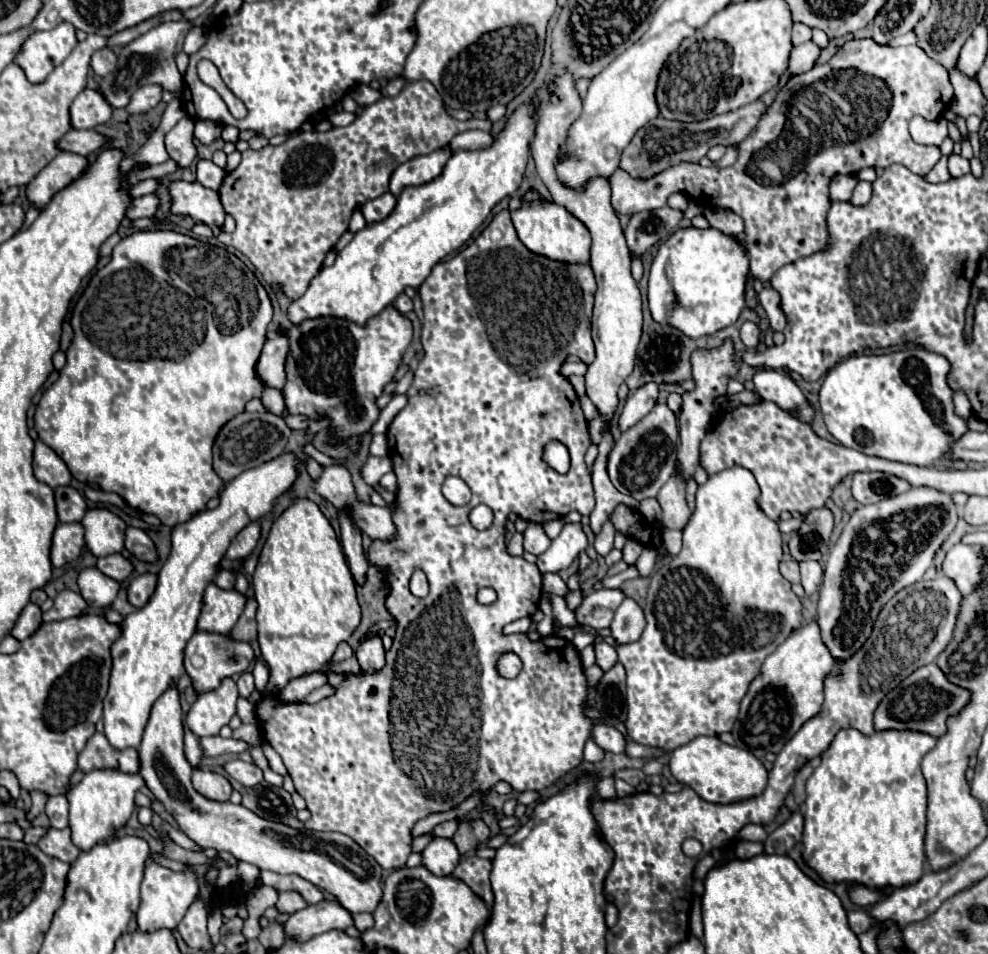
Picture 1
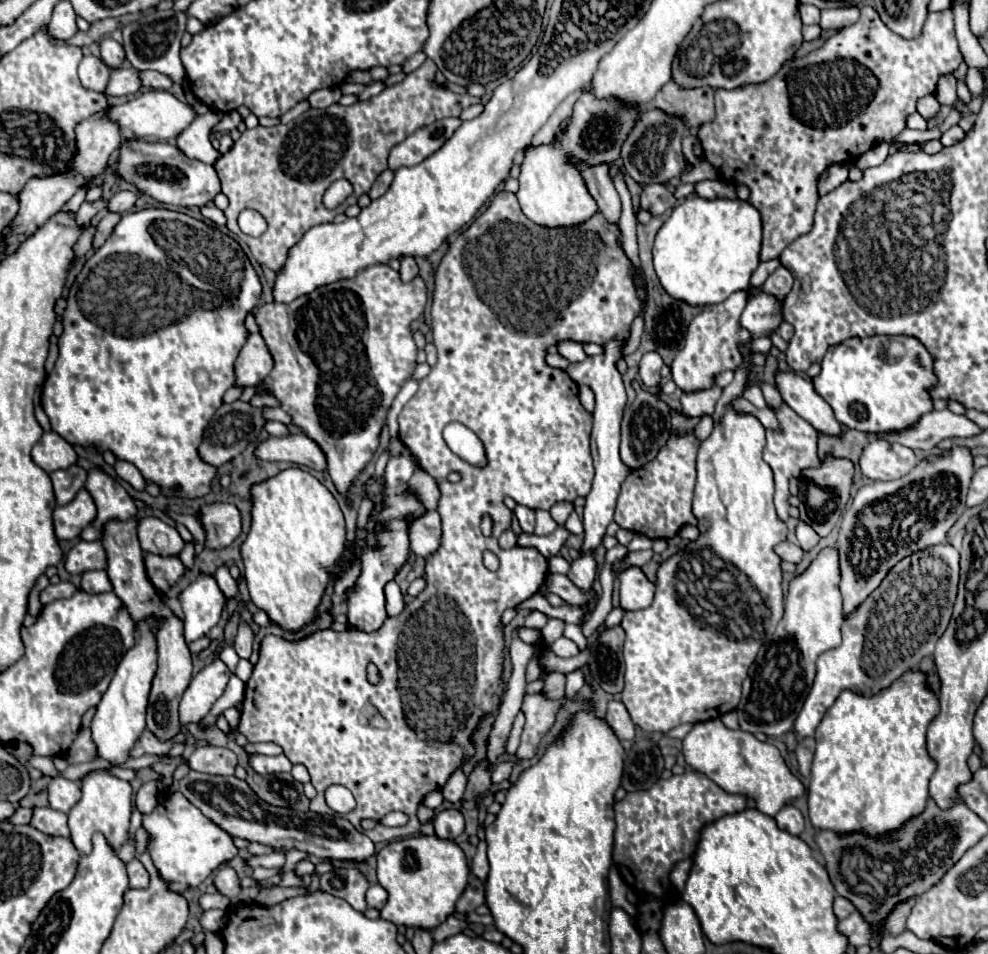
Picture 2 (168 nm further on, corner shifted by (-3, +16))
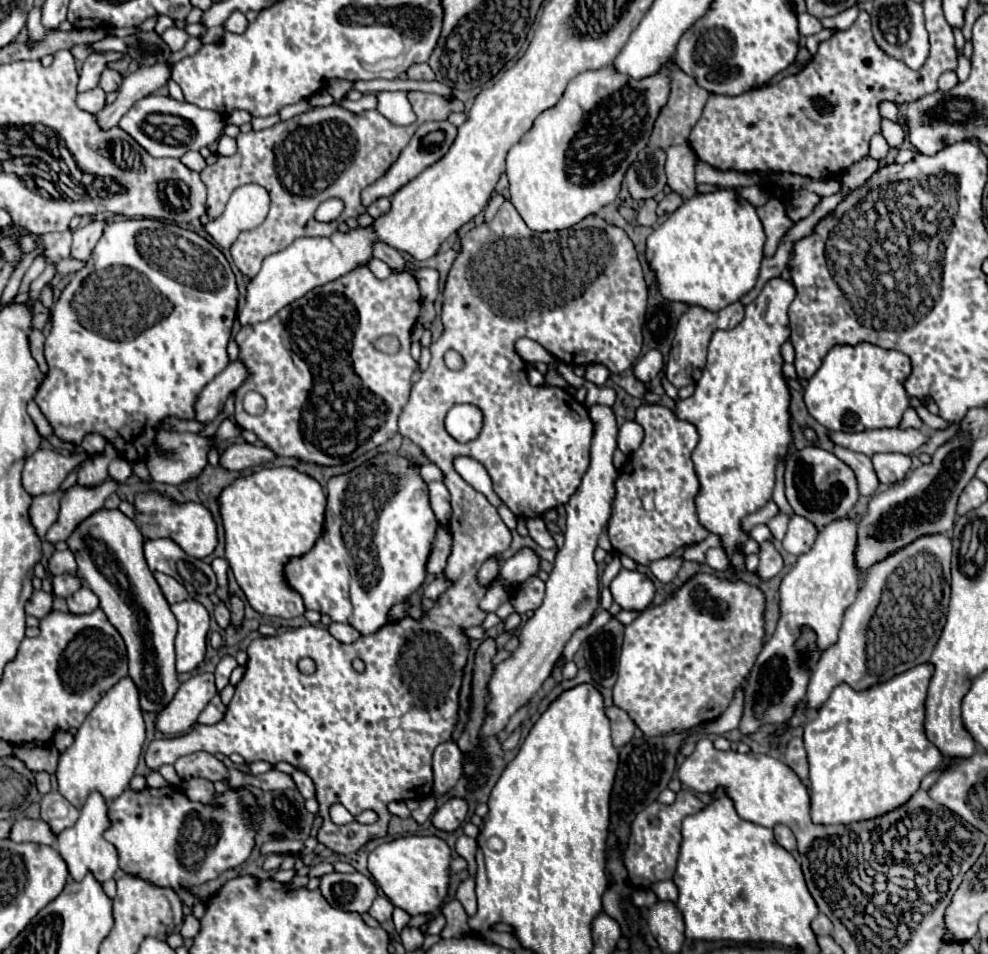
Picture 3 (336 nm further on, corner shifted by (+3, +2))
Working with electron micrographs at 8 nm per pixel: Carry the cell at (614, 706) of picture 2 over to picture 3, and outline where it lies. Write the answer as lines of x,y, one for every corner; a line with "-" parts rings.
611,706
605,710
607,718
611,720
611,730
613,730
613,746
621,748
625,746
625,742
629,742
633,738
635,732
635,724
633,720
627,716
627,712
623,712
617,706

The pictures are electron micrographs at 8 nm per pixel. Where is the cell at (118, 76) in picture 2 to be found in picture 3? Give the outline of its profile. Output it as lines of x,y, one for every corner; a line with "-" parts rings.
93,88
93,90
87,90
87,92
81,92
77,96
77,106
85,112
91,112
91,114
97,114
103,106
105,106
105,90
101,88

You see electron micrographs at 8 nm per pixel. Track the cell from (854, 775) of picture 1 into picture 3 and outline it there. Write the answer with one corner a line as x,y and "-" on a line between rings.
921,664
865,692
855,692
847,684
841,684
805,724
803,742
809,760
811,820
815,824
851,824
889,814
889,810
903,806
919,790
923,776
943,762
939,750
925,738
923,728
925,698
931,674
933,666

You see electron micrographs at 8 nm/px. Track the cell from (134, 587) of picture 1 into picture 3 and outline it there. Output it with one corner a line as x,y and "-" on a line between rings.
155,572
153,576
155,576
155,580
157,580
157,584
159,584
165,600
167,600
169,604
187,600
187,590
185,590
175,578
171,578
171,576
167,576
167,574
161,574
161,572

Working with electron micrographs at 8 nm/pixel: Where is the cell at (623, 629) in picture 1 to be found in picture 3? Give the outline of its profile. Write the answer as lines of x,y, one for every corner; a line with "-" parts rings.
621,570
611,582
613,602
617,602
623,610
641,612
645,610
655,594
653,582
639,570

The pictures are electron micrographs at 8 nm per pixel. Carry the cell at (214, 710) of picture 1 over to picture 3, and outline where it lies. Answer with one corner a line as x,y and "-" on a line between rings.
195,674
181,684
171,704
157,716
157,730
175,736
197,724
199,714
217,694
213,674

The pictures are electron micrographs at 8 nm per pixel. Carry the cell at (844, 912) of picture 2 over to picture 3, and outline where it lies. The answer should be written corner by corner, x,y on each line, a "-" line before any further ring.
821,912
813,922
811,922
811,928
815,934
831,934
833,932
833,922
829,922
829,918

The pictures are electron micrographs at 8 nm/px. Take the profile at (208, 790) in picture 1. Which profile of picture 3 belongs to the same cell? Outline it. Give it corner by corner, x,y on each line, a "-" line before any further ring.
195,752
179,758
175,762
175,770
181,780
189,780
189,778
205,778
211,782
229,780
229,770
225,768
225,764
207,752

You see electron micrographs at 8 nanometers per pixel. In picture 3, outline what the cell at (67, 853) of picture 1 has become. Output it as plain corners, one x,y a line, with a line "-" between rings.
31,818
17,820
13,824
9,838
13,842
35,842
35,844
47,844
47,846
55,844
55,840
57,840
57,836
53,834
53,830
47,822
31,820

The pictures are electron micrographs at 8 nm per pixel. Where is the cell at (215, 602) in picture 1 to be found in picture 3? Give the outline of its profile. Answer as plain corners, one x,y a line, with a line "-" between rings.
185,600
171,606
179,622
179,632
175,638
177,652
177,672
191,672
199,666
205,656
205,642
209,632
209,612
197,600

